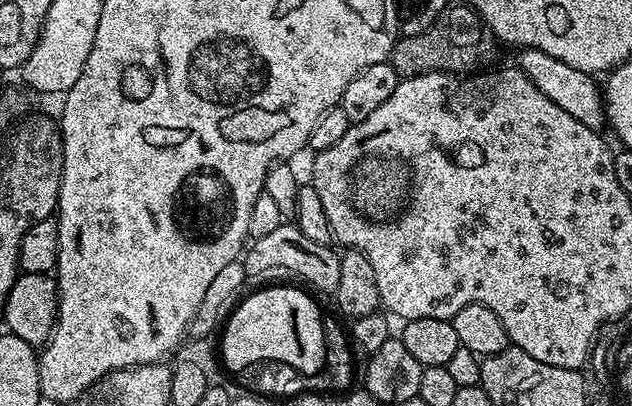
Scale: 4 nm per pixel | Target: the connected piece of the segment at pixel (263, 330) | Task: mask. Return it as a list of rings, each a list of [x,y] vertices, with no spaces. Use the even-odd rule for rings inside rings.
[[[269,287],[266,291],[257,291],[254,295],[247,296],[245,300],[242,298],[232,308],[233,316],[231,311],[228,318],[224,320],[223,330],[220,332],[220,335],[222,334],[221,359],[225,362],[227,370],[240,373],[253,363],[263,362],[285,363],[296,371],[302,371],[304,375],[314,375],[320,370],[325,364],[323,311],[317,308],[316,301],[312,299],[314,296],[308,290],[297,287]]]

